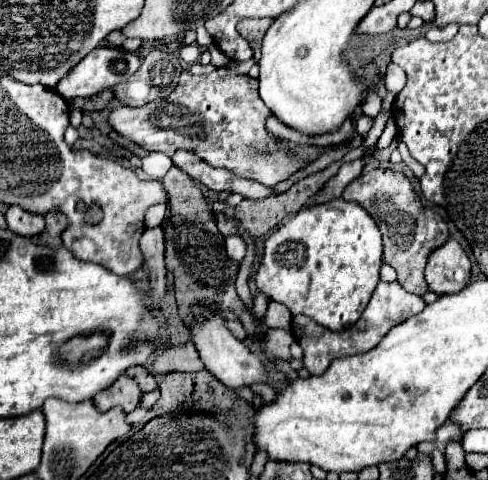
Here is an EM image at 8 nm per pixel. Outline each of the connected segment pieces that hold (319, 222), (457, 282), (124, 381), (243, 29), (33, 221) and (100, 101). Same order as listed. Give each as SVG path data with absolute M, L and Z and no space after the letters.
M334 199L324 205L302 209L276 233L272 233L264 243L262 263L254 279L256 287L268 295L268 299L286 305L292 315L306 315L330 331L342 331L352 327L366 309L370 295L380 281L380 267L382 237L374 219L360 205L346 203L344 199Z
M456 239L446 241L428 257L426 283L436 295L452 295L462 291L470 279L470 259Z
M122 373L112 387L104 389L104 393L98 393L94 403L98 409L112 409L116 405L120 405L126 413L134 411L140 405L142 399L142 389L136 385L136 381L132 377L128 377L128 373Z
M244 19L244 21L240 21L240 25L238 25L242 37L250 43L256 61L260 59L260 45L262 45L264 33L266 33L266 29L272 25L272 21L274 21L274 19Z
M8 207L8 227L16 233L16 235L24 235L24 237L32 237L32 235L40 235L44 231L44 217L42 215L32 215L20 207Z
M104 91L92 99L74 99L74 101L70 101L70 105L76 109L82 109L82 111L102 111L108 107L110 101L112 101L112 93Z

